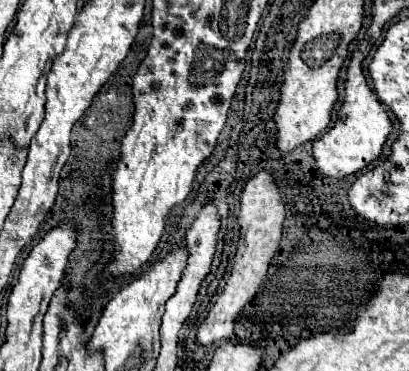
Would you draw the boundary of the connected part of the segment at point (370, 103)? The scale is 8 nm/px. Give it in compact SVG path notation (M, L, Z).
M354 51L350 67L348 67L346 99L344 99L342 109L338 111L338 115L342 119L336 121L336 125L330 131L326 131L312 145L316 167L326 177L342 179L342 177L348 177L348 175L354 175L354 173L366 169L370 163L374 163L382 155L384 143L392 131L392 121L390 121L388 113L384 111L382 103L378 101L376 93L370 89L370 85L366 81L362 61L364 61L364 55L359 51Z

